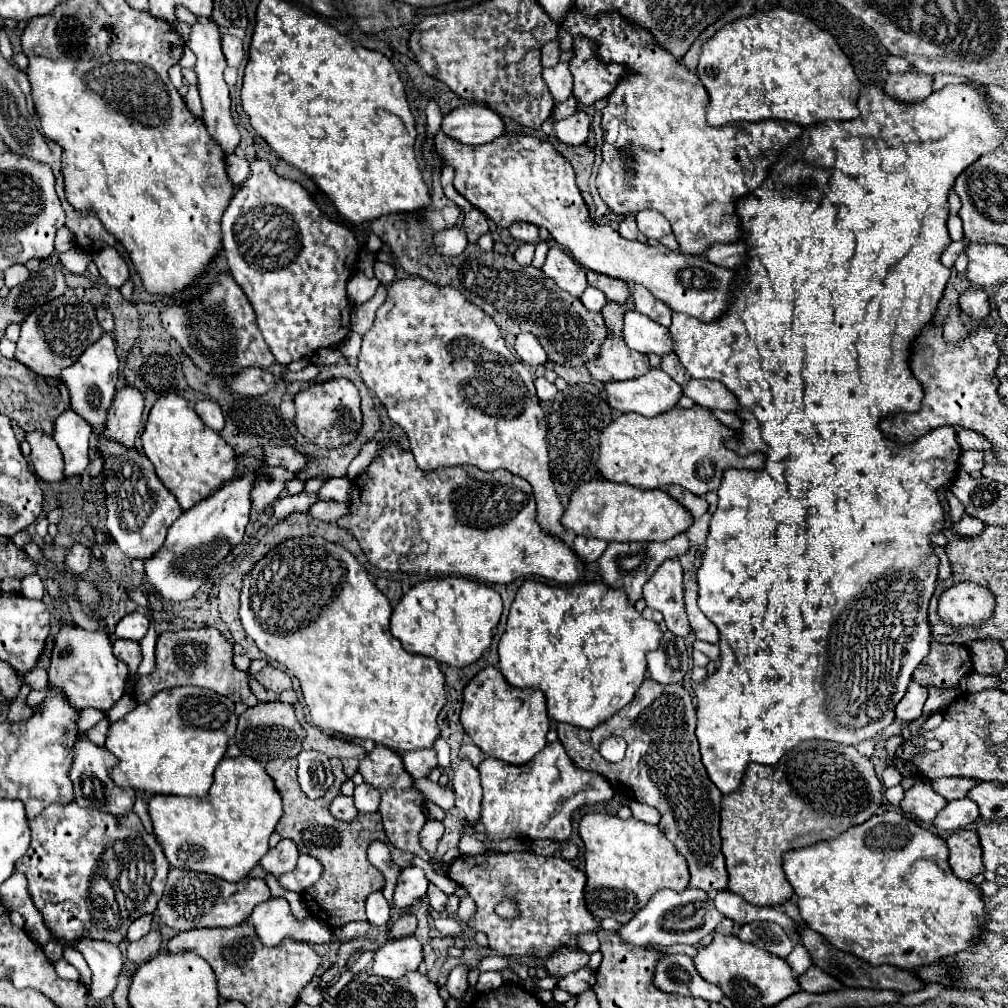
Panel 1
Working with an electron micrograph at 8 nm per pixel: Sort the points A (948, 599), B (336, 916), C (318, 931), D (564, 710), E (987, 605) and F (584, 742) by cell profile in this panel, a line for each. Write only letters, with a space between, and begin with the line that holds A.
A E
B
C
D
F

